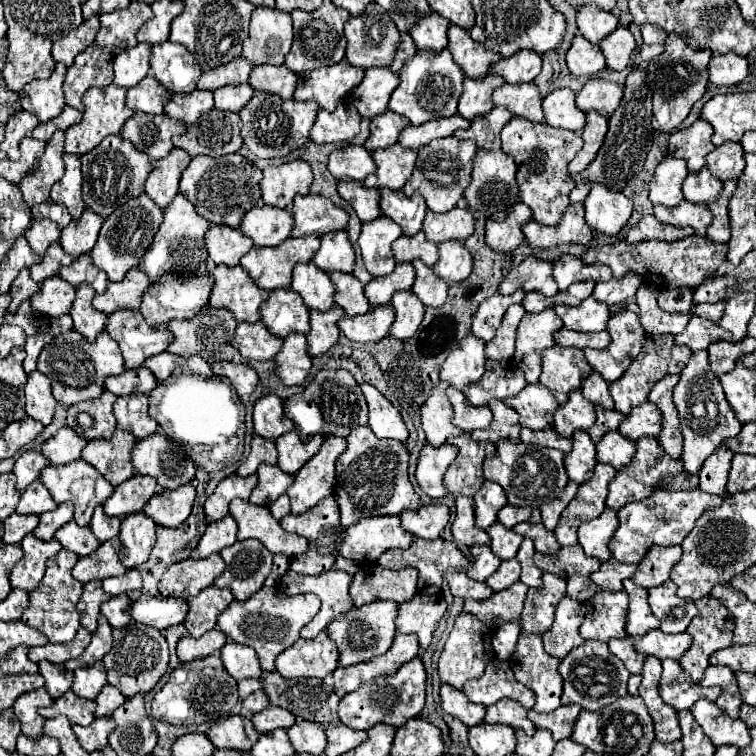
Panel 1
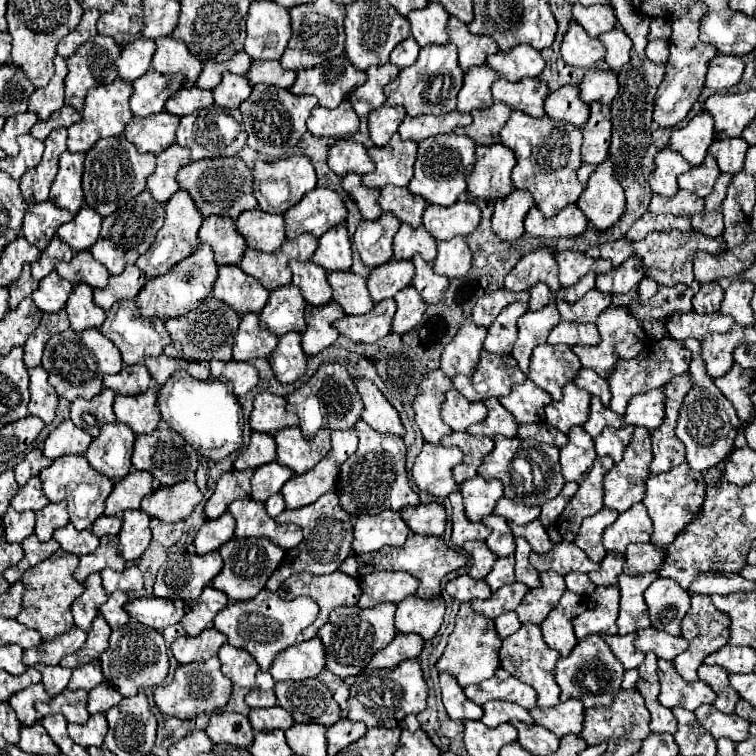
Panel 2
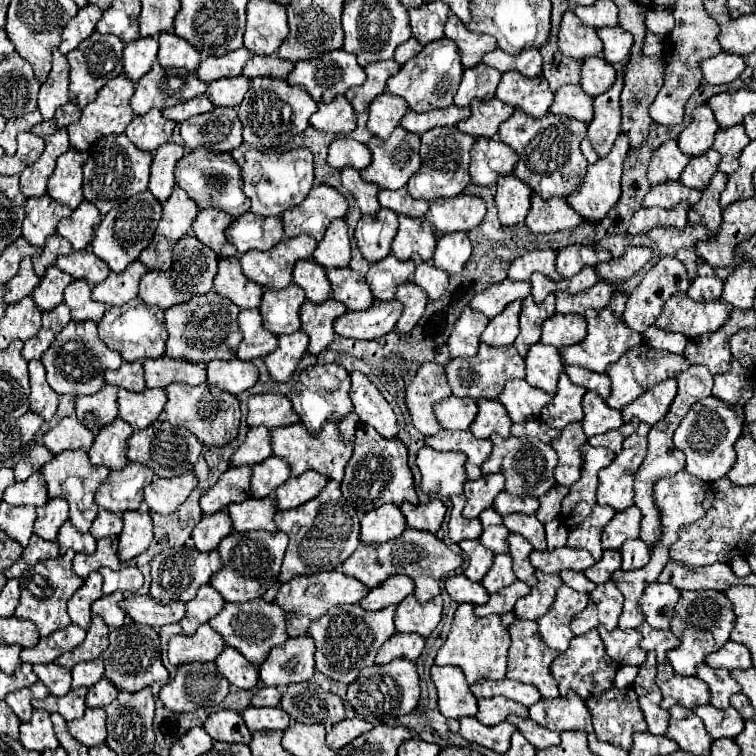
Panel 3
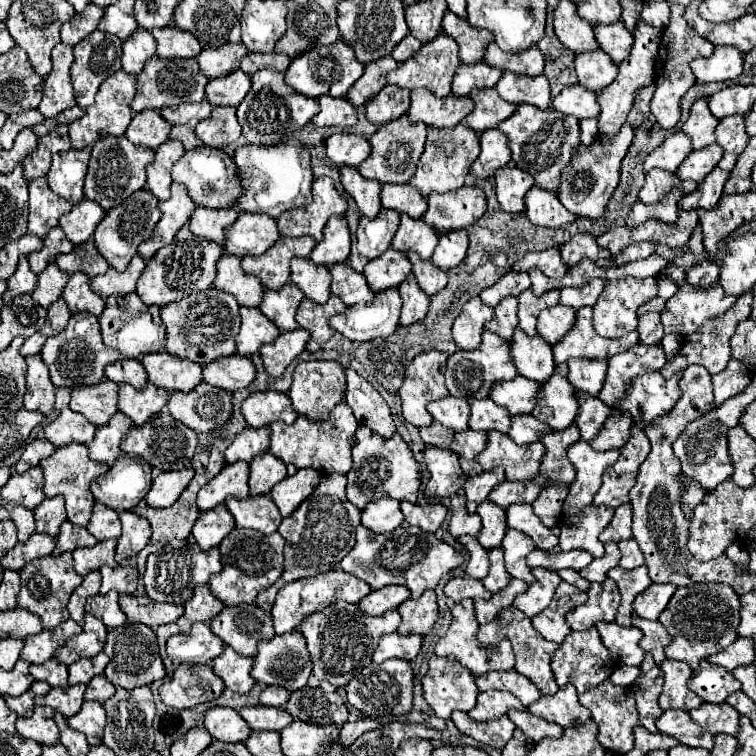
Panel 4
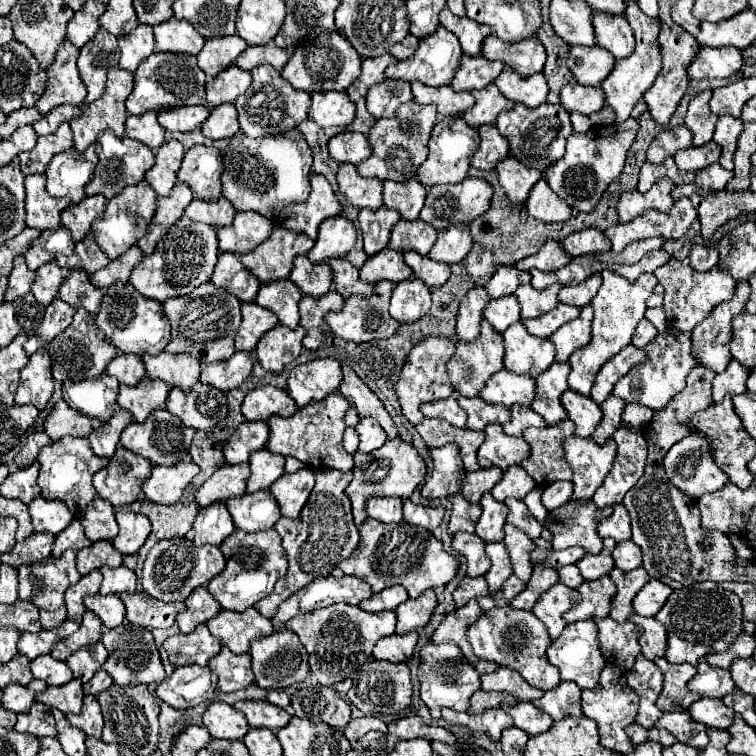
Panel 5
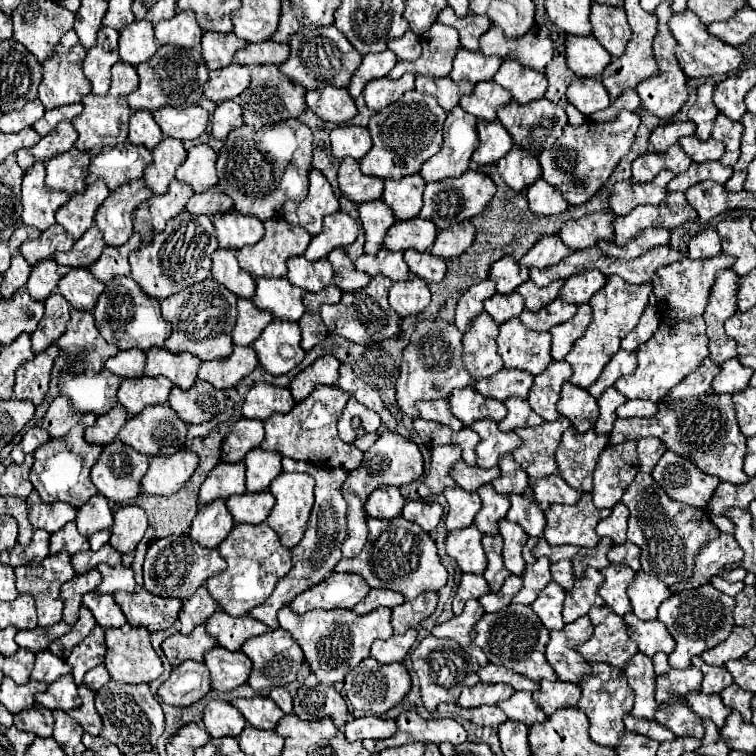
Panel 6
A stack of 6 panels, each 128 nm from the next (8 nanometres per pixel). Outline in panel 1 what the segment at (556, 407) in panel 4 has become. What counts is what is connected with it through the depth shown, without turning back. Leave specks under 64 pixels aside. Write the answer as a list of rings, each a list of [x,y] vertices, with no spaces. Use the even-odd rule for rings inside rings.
[[[576,390],[564,406],[558,406],[554,416],[554,428],[560,436],[572,438],[576,430],[588,430],[594,424],[594,404],[584,400],[582,392]]]

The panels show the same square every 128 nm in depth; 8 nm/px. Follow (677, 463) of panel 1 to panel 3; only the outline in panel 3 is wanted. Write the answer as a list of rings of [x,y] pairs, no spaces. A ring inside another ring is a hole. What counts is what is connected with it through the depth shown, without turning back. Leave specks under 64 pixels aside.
[[[642,422],[638,430],[624,440],[624,448],[612,464],[600,470],[598,504],[608,504],[618,512],[634,504],[634,474],[644,462],[648,432],[650,426]]]

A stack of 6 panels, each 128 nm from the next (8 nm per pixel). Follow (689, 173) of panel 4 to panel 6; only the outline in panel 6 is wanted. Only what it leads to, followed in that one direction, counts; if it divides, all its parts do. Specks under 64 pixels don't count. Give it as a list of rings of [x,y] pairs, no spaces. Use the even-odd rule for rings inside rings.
[[[688,136],[688,138],[680,138],[680,146],[686,152],[686,156],[698,164],[708,162],[708,160],[720,160],[720,156],[724,154],[724,144],[720,144],[714,138],[700,142],[696,140],[696,136]]]

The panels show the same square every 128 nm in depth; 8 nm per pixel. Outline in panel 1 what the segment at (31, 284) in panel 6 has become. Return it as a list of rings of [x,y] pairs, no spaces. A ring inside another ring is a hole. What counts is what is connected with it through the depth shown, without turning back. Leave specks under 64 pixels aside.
[[[54,276],[44,280],[40,292],[30,298],[30,304],[42,314],[58,318],[70,312],[74,294],[76,294],[76,288],[72,284],[64,282],[60,276]]]

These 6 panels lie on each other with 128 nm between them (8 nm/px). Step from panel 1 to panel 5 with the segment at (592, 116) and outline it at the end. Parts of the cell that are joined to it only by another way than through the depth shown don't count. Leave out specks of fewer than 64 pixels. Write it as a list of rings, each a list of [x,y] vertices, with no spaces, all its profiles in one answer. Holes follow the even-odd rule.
[[[630,2],[626,6],[626,18],[628,18],[630,26],[634,28],[636,48],[634,48],[634,52],[628,58],[616,62],[616,66],[612,70],[612,76],[608,76],[608,80],[604,80],[604,84],[602,84],[602,90],[606,94],[606,104],[614,110],[616,122],[624,122],[630,116],[630,112],[636,106],[636,102],[644,98],[646,90],[654,84],[654,78],[660,72],[660,46],[658,46],[660,22],[656,18],[648,18],[638,8],[636,2]]]

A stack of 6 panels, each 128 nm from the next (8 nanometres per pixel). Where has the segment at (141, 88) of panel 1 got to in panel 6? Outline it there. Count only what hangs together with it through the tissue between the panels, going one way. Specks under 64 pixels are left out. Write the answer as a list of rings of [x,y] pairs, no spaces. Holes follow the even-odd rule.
[[[170,44],[160,46],[150,60],[138,64],[136,72],[140,76],[140,86],[128,96],[128,104],[132,110],[154,112],[164,106],[194,106],[202,98],[202,86],[208,80],[208,68],[204,64],[200,48],[178,48]]]

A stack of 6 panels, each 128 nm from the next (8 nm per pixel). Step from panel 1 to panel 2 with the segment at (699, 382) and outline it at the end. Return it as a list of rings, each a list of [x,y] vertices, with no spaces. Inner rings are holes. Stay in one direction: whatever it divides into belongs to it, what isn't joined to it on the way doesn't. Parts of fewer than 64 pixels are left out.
[[[684,340],[684,346],[692,352],[692,362],[690,362],[690,378],[692,378],[692,388],[684,396],[684,404],[680,408],[680,418],[676,426],[676,436],[686,444],[686,462],[690,468],[698,472],[706,472],[712,466],[718,466],[724,462],[732,450],[740,420],[732,408],[732,404],[726,400],[726,396],[718,390],[714,384],[714,378],[708,376],[706,364],[702,360],[702,348],[698,340]]]

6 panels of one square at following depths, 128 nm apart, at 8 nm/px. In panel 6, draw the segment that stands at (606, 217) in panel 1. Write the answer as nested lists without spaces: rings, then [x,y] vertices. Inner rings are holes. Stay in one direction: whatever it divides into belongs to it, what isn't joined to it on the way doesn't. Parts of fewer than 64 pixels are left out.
[[[620,110],[614,122],[590,122],[582,126],[566,126],[560,140],[550,150],[544,150],[538,160],[542,166],[542,178],[556,186],[570,206],[586,204],[610,178],[618,162],[630,152],[640,118],[634,112]]]

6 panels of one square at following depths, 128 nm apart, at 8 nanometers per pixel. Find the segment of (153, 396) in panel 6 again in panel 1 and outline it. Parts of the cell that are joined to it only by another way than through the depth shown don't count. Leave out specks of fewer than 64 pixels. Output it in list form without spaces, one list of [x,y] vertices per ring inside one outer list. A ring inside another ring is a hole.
[[[132,394],[118,398],[114,404],[114,416],[120,430],[128,430],[142,440],[156,432],[158,424],[148,416],[148,398],[144,394]]]

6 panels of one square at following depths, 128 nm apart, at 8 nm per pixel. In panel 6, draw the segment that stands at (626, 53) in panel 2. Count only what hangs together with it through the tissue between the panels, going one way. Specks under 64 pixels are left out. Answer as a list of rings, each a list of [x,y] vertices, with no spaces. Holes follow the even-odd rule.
[[[592,4],[590,12],[590,22],[592,22],[592,34],[596,40],[614,56],[622,56],[626,50],[626,44],[632,38],[626,12],[624,8],[612,8],[604,4]]]

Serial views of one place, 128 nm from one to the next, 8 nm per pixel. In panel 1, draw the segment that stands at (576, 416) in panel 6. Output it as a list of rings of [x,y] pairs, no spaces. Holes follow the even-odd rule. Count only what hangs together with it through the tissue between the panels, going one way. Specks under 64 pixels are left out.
[[[596,406],[596,422],[594,422],[594,426],[588,430],[590,438],[592,438],[594,442],[600,442],[606,432],[618,430],[618,426],[620,426],[620,422],[622,422],[624,418],[626,418],[626,416],[624,416],[622,412],[618,412],[618,410],[606,410],[606,408]]]

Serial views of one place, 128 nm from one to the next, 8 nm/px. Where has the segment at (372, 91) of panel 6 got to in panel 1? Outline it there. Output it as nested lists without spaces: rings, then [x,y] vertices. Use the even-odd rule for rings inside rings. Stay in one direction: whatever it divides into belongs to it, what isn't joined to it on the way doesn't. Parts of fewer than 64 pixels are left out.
[[[384,112],[376,118],[370,120],[370,136],[364,144],[364,148],[368,152],[374,152],[378,148],[390,148],[398,142],[400,132],[408,126],[408,120],[404,120],[404,116],[394,114],[394,112]]]

